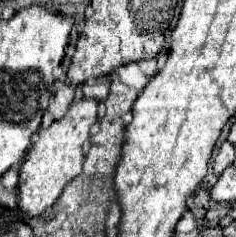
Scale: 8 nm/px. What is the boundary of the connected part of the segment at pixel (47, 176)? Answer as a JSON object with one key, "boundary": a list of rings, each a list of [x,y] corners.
{"boundary":[[[84,98],[72,104],[64,118],[52,122],[48,128],[38,132],[34,146],[28,150],[18,176],[18,208],[30,216],[38,218],[44,214],[62,194],[62,190],[82,172],[84,150],[82,144],[90,138],[90,128],[98,120],[98,102]]]}

